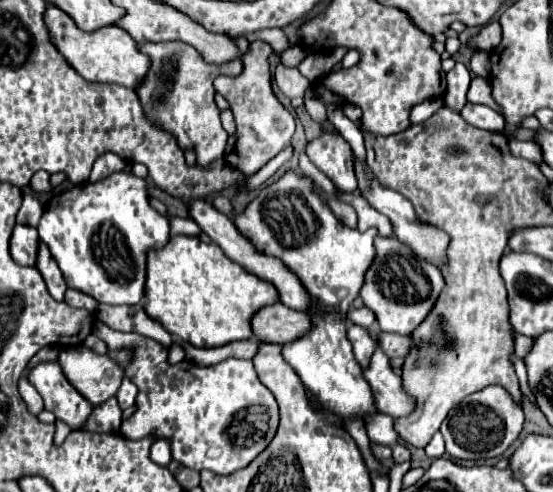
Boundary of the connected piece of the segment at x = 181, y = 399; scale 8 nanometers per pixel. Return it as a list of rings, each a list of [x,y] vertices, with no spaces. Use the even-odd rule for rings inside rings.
[[[99,321],[95,323],[95,335],[107,343],[111,353],[131,353],[125,375],[139,387],[139,395],[135,413],[121,425],[123,437],[133,441],[149,435],[167,439],[175,461],[189,469],[209,469],[219,475],[247,467],[275,437],[279,425],[277,401],[259,381],[253,361],[229,357],[217,365],[197,367],[193,361],[183,359],[177,365],[169,365],[169,349],[149,337],[121,333]]]

